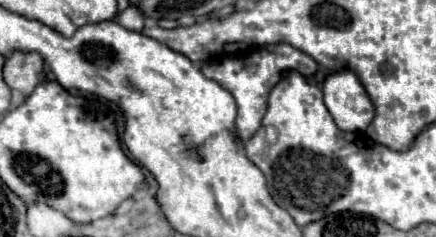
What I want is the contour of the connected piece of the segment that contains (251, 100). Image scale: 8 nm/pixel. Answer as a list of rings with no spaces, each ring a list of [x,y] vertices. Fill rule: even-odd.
[[[276,44],[276,46],[262,46],[252,48],[240,56],[218,56],[202,64],[202,74],[214,82],[218,82],[222,88],[226,88],[238,106],[238,118],[236,118],[236,130],[240,140],[248,140],[258,128],[266,114],[266,102],[270,88],[280,82],[282,70],[296,70],[304,76],[312,76],[318,70],[318,64],[304,52],[288,46],[288,44]]]

